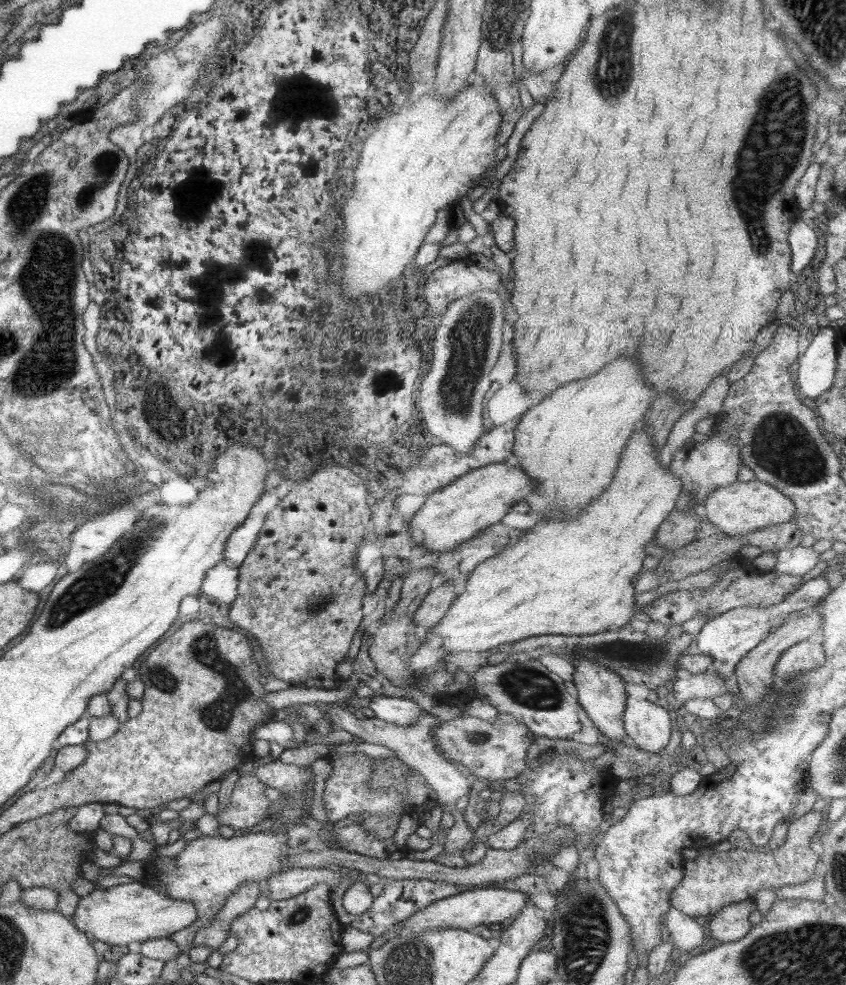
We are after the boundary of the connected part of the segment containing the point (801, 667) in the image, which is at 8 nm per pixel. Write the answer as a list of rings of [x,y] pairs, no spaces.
[[[802,640],[787,648],[775,662],[774,674],[782,679],[789,679],[801,671],[809,671],[823,665],[822,643]]]

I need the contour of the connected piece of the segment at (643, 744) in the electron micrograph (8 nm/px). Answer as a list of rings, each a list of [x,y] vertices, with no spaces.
[[[627,696],[623,730],[630,745],[645,752],[659,754],[670,739],[671,722],[667,711],[661,706]]]

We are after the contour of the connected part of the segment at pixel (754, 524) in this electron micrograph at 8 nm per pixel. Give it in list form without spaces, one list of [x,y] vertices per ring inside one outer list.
[[[757,479],[748,482],[736,480],[731,485],[716,488],[707,495],[702,504],[701,513],[711,524],[719,528],[721,534],[736,537],[790,521],[794,513],[794,506],[791,500],[770,484]]]

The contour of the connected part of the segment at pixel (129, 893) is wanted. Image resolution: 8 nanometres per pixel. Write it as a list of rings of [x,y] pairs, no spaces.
[[[135,881],[131,884],[121,884],[112,888],[93,889],[89,894],[78,899],[75,912],[73,912],[73,916],[69,920],[79,932],[88,935],[92,940],[111,946],[124,946],[129,942],[133,942],[133,940],[147,941],[168,938],[174,932],[189,926],[191,922],[195,922],[196,918],[197,911],[195,911],[193,905],[181,900],[172,900],[150,886]]]

